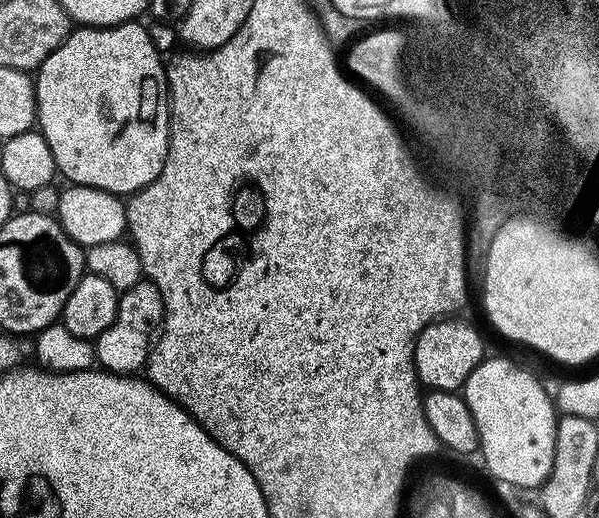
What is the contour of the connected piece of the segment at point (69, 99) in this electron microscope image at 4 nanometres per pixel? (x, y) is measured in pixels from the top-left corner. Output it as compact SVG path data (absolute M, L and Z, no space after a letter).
M141 22L118 23L114 27L79 26L61 45L50 54L36 69L33 76L36 105L38 106L37 130L48 141L48 149L52 149L54 165L59 176L62 175L71 184L79 187L95 187L119 197L129 197L136 191L143 191L164 169L164 161L168 153L170 140L170 105L166 86L166 69L164 59L158 56L158 47L150 40L150 35L141 27Z

